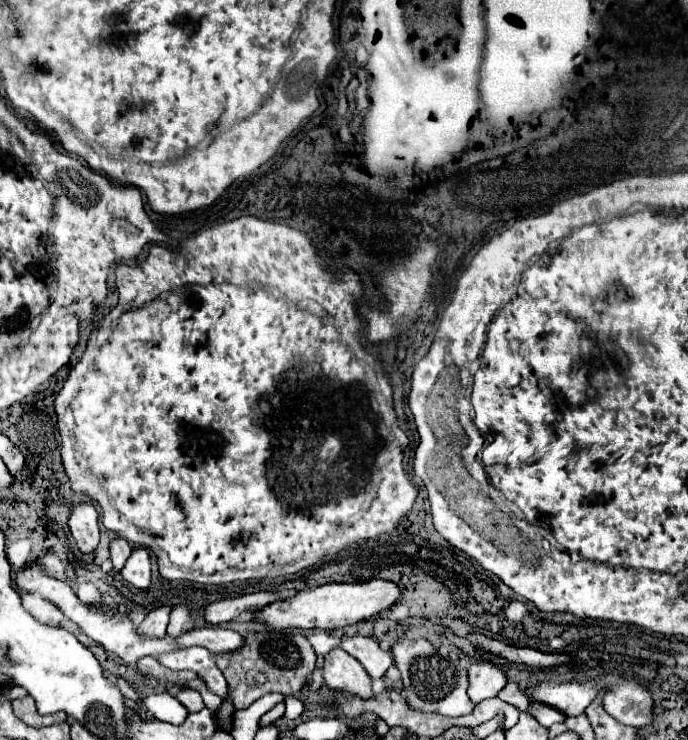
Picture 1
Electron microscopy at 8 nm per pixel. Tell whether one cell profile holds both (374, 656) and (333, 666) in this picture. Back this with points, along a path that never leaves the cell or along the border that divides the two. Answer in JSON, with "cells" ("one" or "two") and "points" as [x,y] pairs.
{"cells":"two","points":[[339,646],[346,653],[352,655],[354,659],[357,659],[373,680]]}

